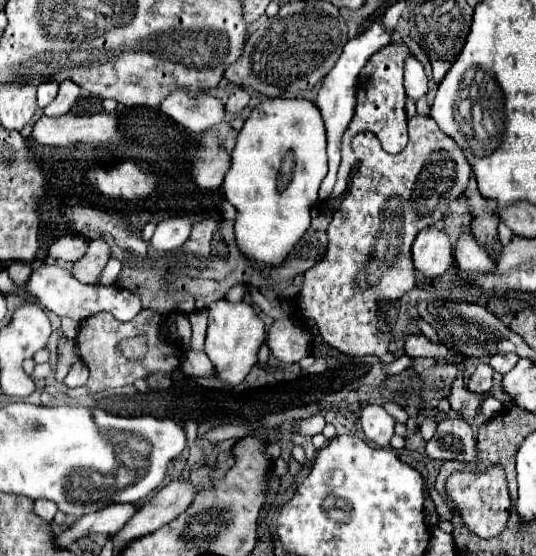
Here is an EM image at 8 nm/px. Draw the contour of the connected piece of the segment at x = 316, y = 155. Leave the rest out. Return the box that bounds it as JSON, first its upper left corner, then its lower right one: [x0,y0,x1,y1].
[222,98,328,266]

